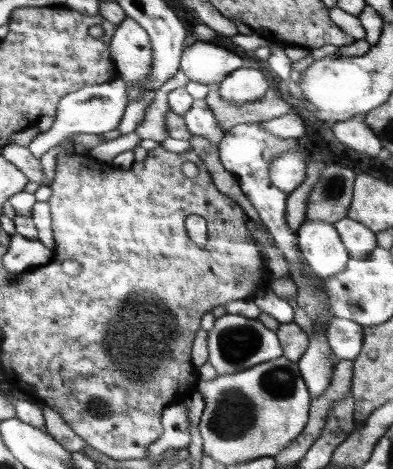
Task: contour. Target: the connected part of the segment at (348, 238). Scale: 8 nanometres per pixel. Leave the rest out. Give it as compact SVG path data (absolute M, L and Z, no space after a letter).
M339 219L333 223L341 237L342 243L346 245L351 257L362 258L377 246L376 235L372 233L369 227L355 219Z

